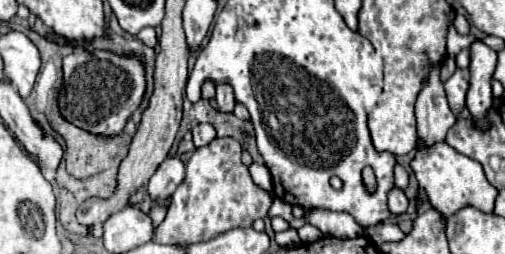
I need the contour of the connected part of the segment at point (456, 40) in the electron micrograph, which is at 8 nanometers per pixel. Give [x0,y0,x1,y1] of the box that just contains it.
[446,24,478,56]

